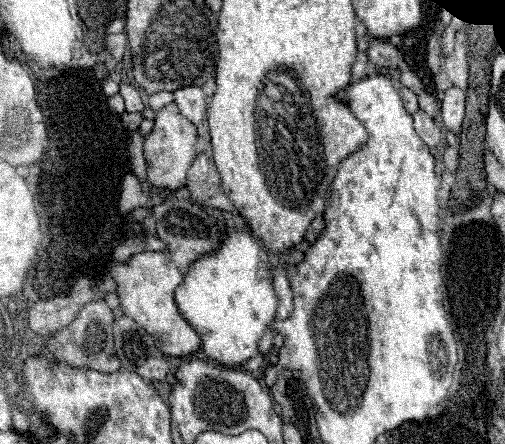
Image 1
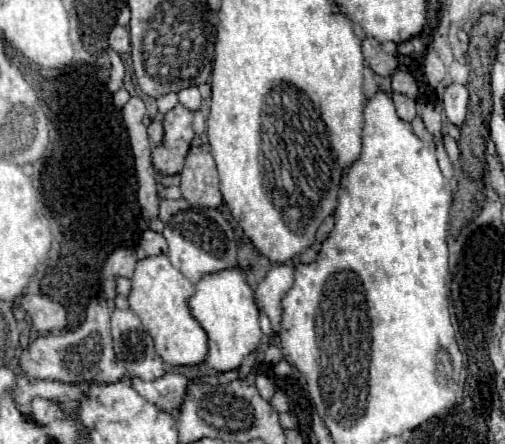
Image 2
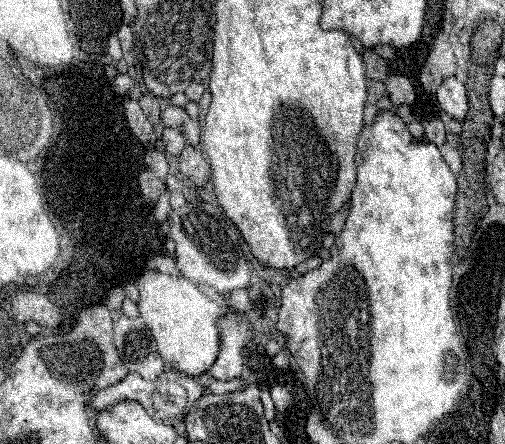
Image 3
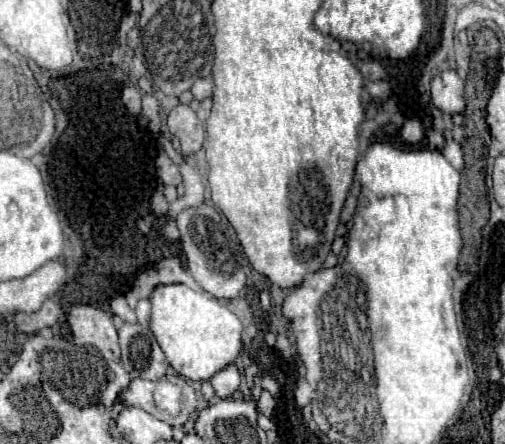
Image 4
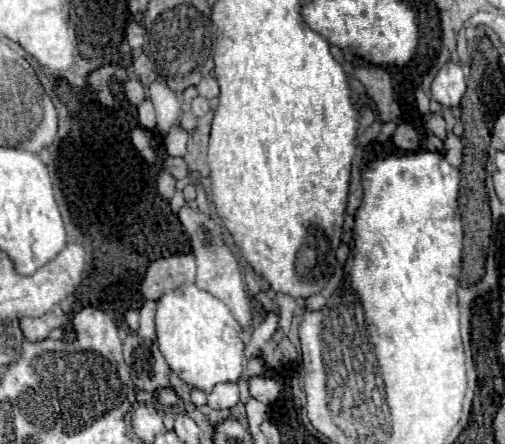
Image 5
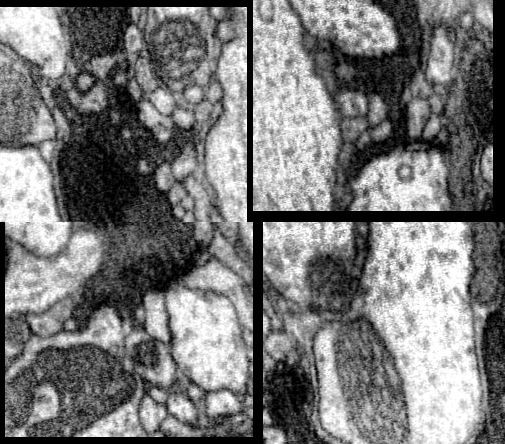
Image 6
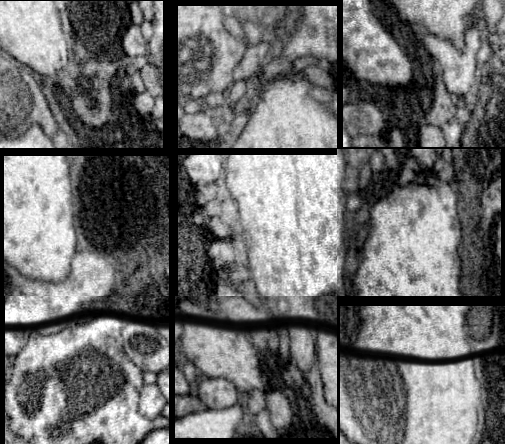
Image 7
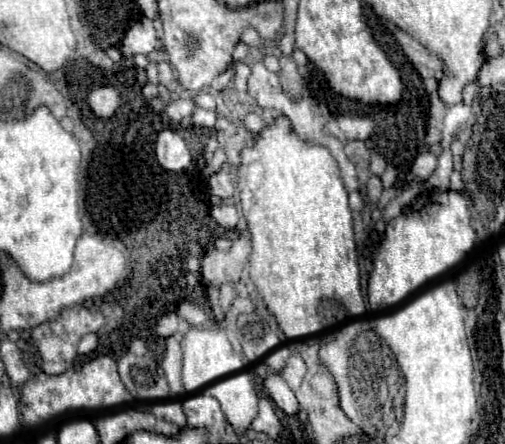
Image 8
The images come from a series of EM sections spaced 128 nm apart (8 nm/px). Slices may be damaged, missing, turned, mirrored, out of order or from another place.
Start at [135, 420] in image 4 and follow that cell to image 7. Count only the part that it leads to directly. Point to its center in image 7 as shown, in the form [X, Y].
[152, 403]

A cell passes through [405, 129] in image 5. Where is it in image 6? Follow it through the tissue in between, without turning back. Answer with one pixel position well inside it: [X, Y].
[384, 131]

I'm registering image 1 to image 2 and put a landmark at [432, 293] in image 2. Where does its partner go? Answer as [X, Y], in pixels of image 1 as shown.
[432, 293]

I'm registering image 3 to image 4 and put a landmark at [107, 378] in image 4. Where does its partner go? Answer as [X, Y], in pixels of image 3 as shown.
[107, 378]

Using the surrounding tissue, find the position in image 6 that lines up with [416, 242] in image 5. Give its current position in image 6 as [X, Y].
[426, 242]

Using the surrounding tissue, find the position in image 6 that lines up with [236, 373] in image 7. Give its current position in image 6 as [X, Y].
[234, 393]

